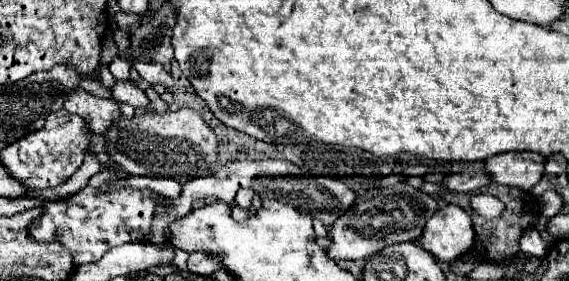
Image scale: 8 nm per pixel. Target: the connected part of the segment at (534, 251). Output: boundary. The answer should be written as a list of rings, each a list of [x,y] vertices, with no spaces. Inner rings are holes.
[[[531,228],[531,230],[527,230],[527,234],[523,234],[523,238],[519,238],[519,248],[525,254],[543,258],[547,254],[547,250],[549,250],[549,244],[539,236],[539,232],[535,228]]]

